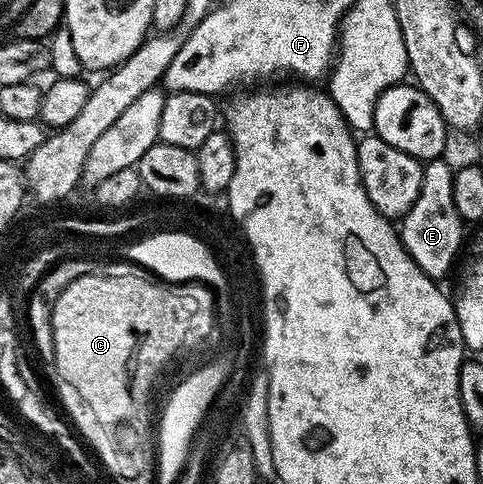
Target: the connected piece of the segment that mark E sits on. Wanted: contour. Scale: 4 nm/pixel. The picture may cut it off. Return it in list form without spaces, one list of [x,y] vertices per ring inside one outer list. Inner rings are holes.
[[[437,159],[424,165],[422,175],[422,191],[418,191],[418,199],[414,199],[414,207],[404,214],[398,225],[400,241],[405,251],[418,263],[418,267],[427,277],[441,279],[452,269],[460,248],[465,248],[464,229],[466,222],[458,215],[452,206],[452,175],[453,166],[447,165],[447,160]]]

